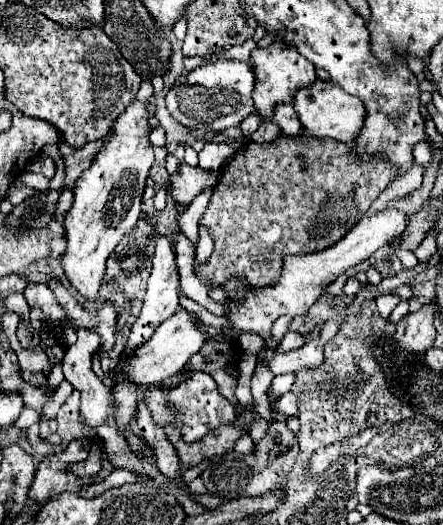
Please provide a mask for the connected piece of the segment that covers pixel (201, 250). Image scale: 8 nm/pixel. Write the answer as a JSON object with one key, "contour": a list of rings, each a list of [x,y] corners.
{"contour":[[[202,227],[200,229],[200,241],[196,245],[196,259],[198,261],[206,261],[210,253],[212,253],[212,239],[210,239],[208,231],[204,231],[204,227]]]}

